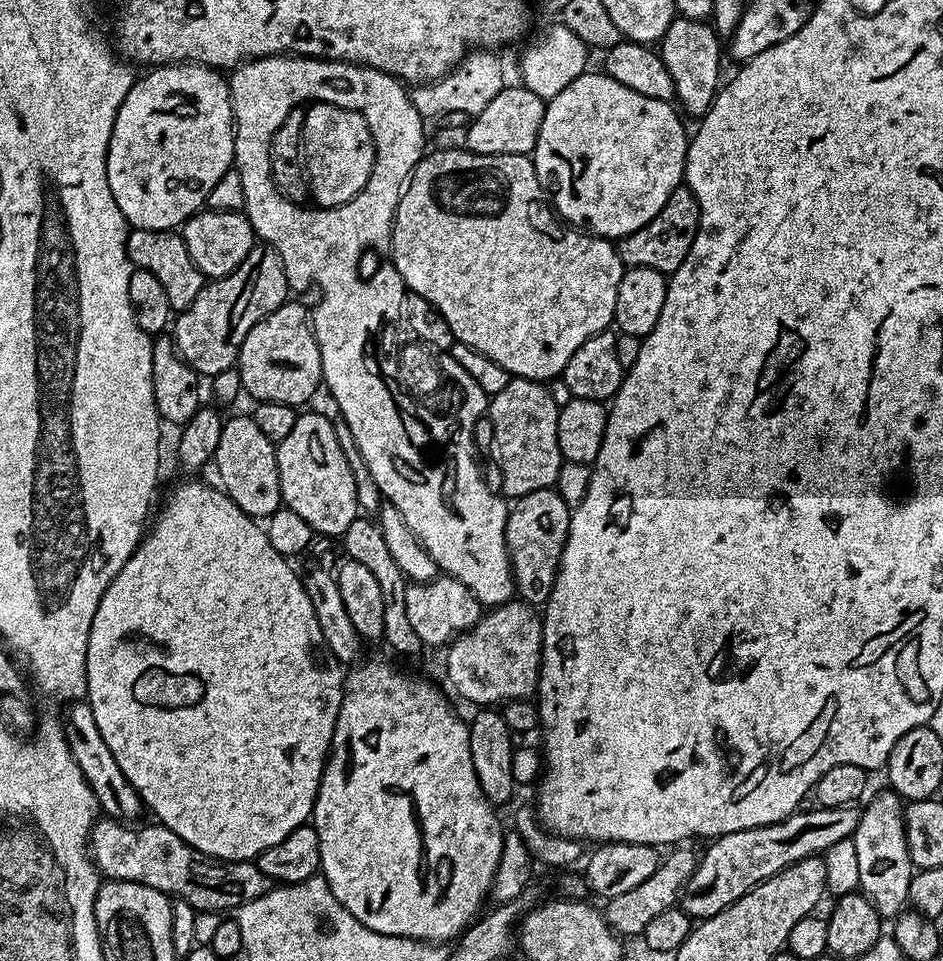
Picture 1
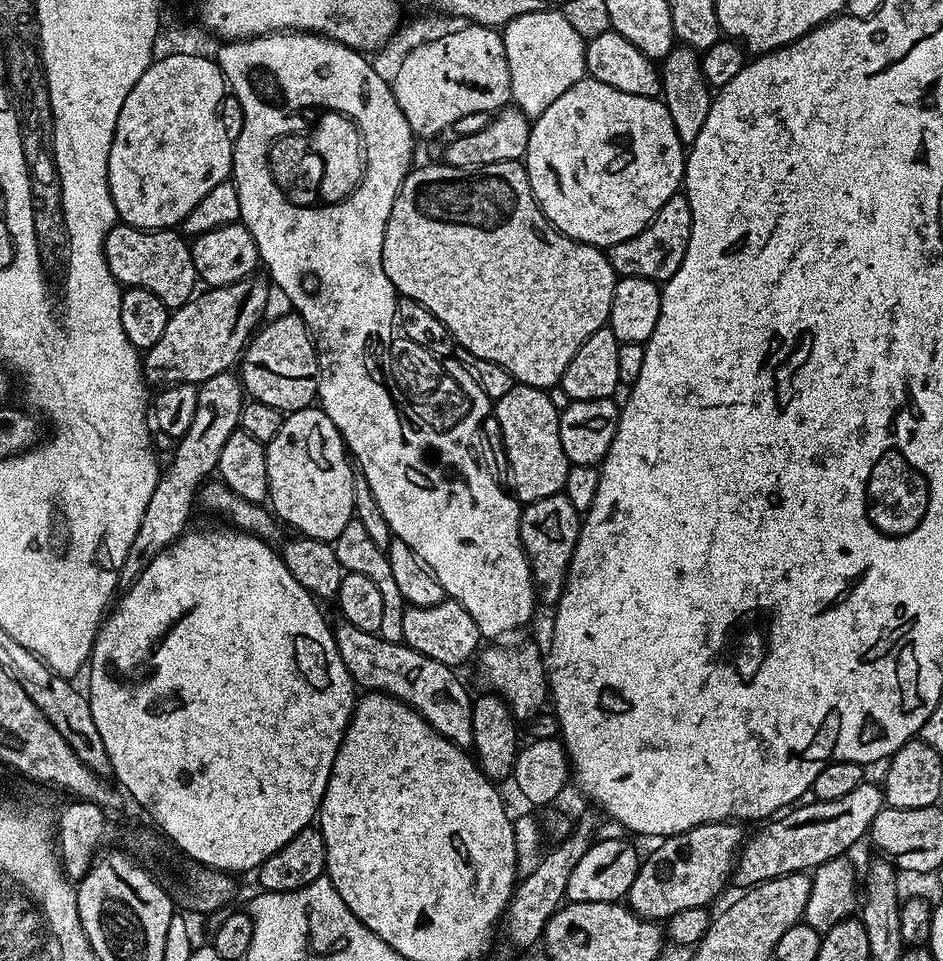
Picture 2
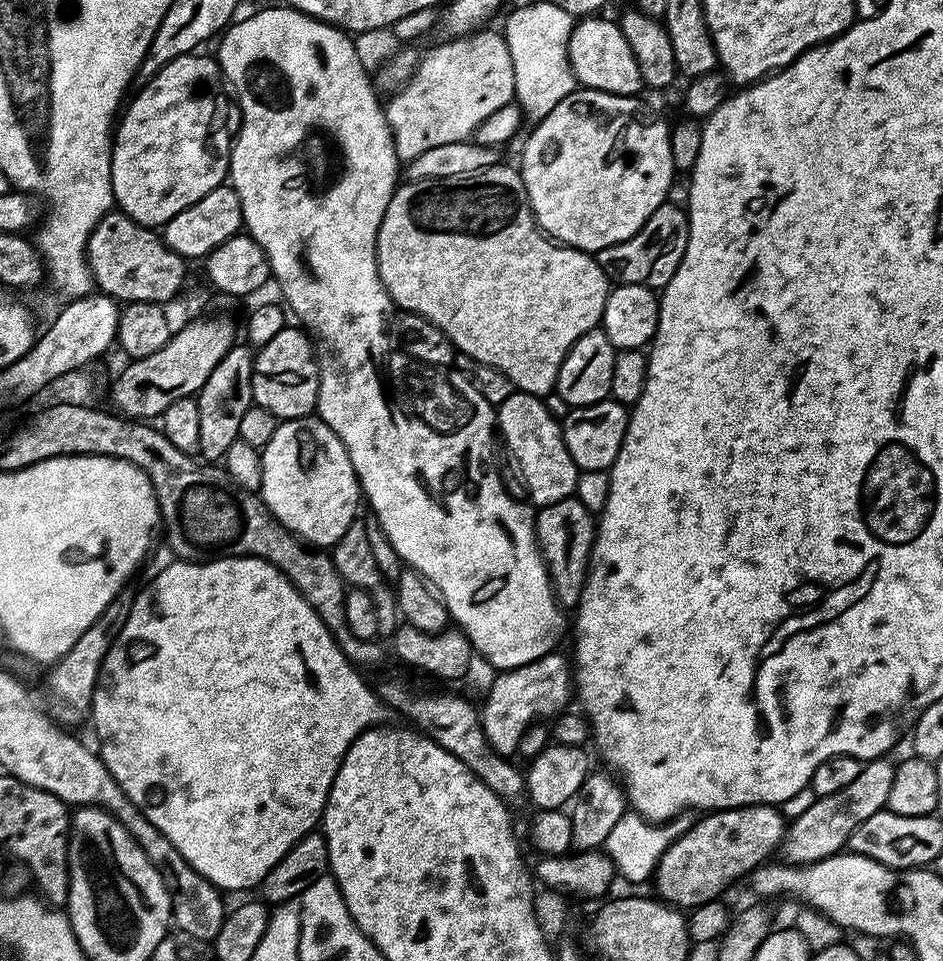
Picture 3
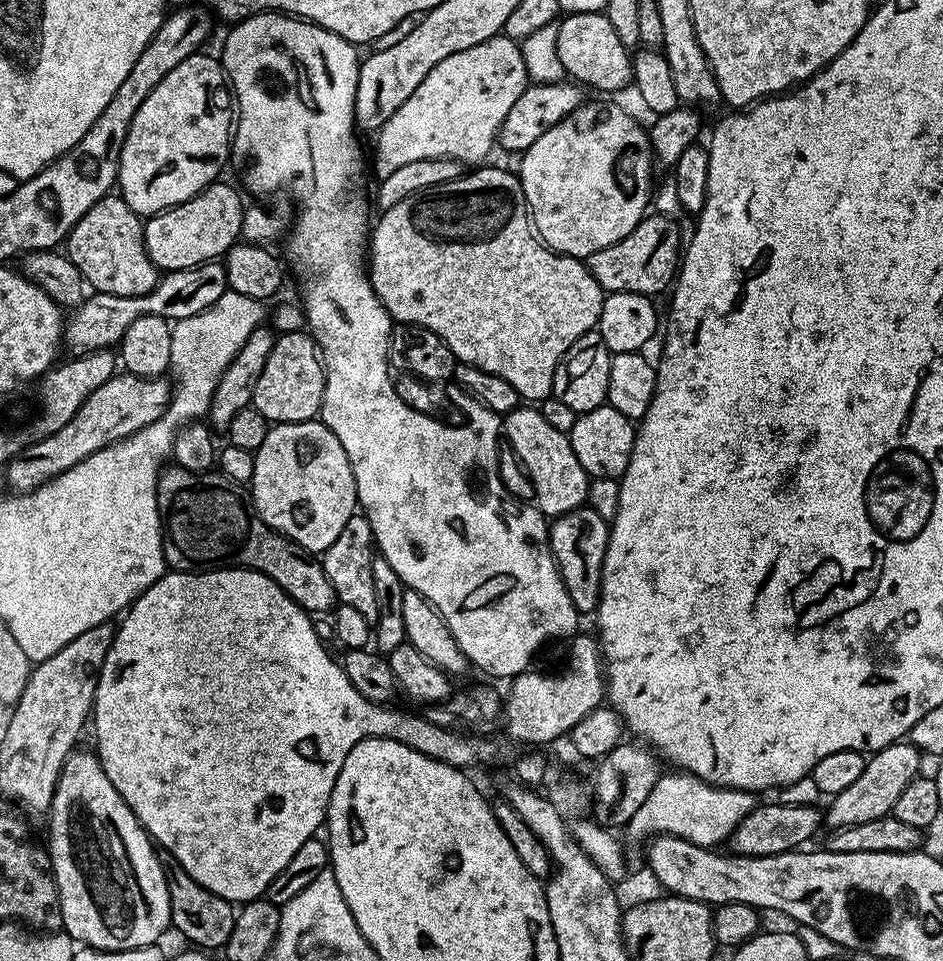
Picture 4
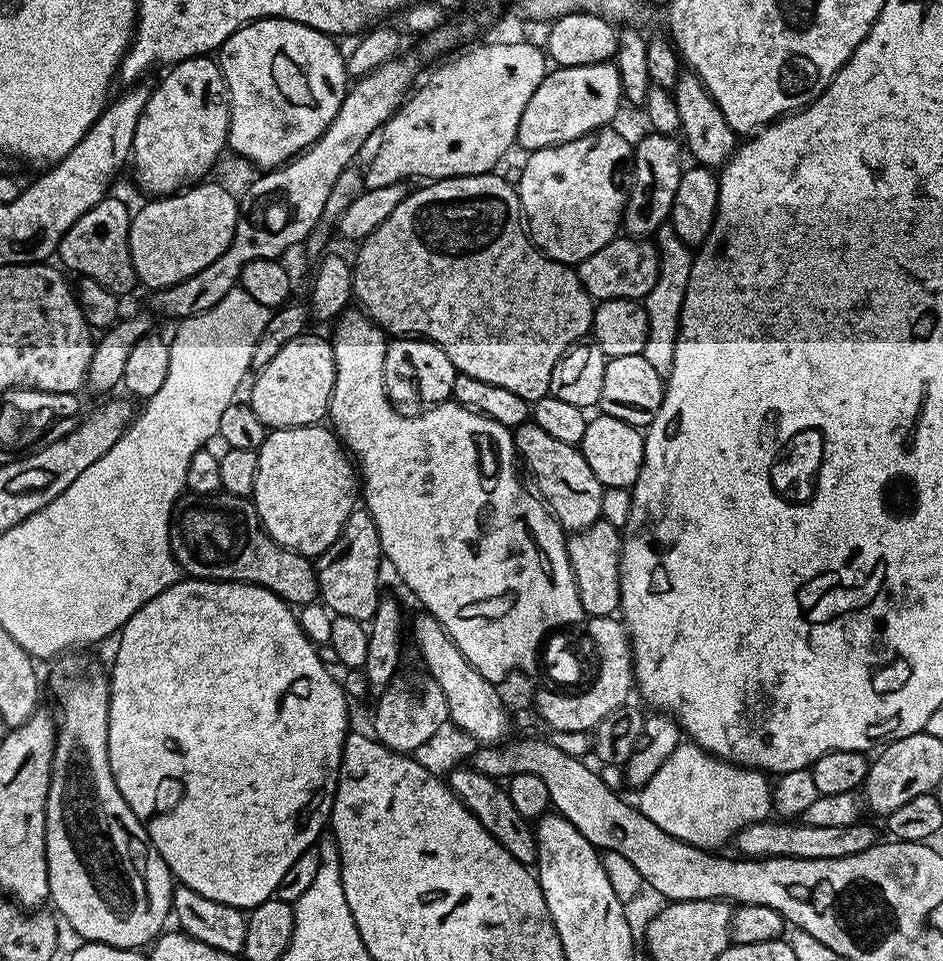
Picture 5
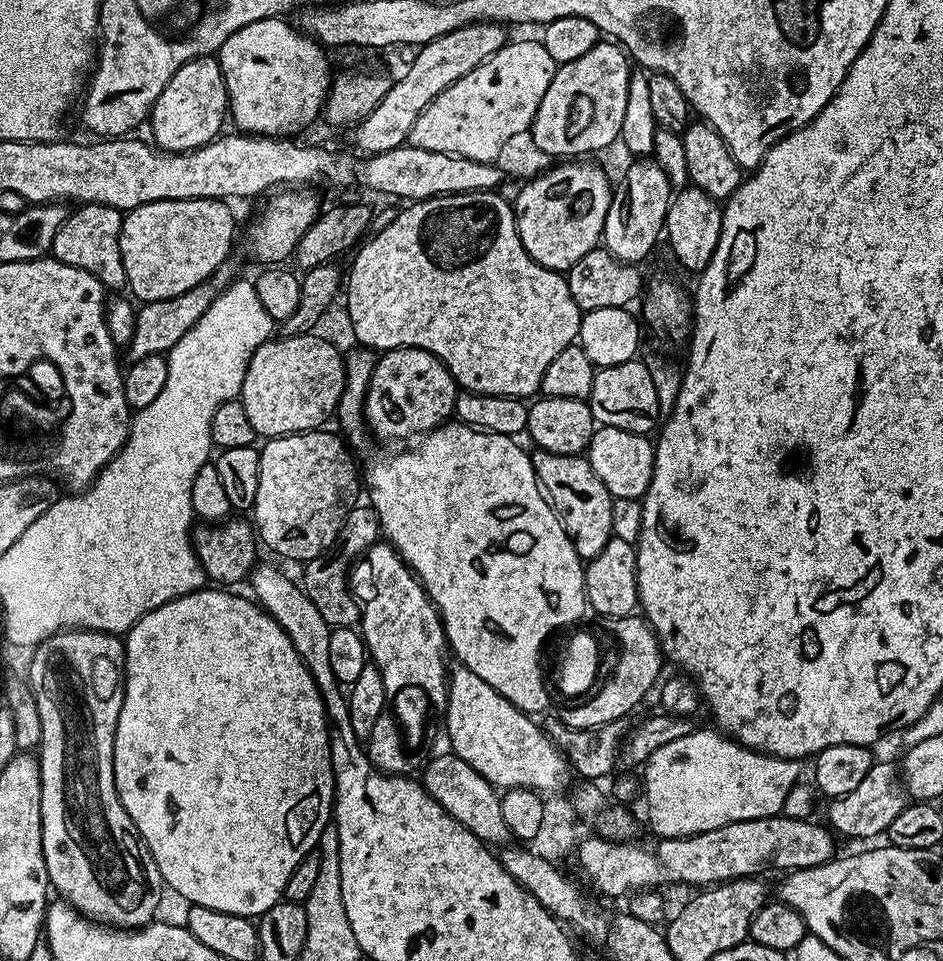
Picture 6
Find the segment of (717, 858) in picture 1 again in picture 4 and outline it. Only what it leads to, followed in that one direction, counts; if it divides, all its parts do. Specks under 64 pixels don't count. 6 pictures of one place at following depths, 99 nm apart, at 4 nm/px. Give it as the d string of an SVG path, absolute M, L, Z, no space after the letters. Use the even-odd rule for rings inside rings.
M897 742L871 753L867 757L862 774L854 781L854 786L846 786L842 794L827 801L827 827L829 824L829 829L839 830L850 826L862 826L862 822L874 822L874 818L889 815L902 790L906 790L906 786L910 786L910 782L921 775L920 759L920 749L915 748L910 742Z

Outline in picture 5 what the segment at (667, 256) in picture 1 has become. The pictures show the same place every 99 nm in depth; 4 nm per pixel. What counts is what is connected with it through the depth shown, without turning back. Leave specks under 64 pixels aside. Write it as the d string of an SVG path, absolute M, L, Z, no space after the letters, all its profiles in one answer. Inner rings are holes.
M620 234L615 240L602 246L602 250L590 254L590 258L575 265L575 270L582 286L591 294L593 301L643 301L658 280L659 254L651 239L633 238L627 234Z

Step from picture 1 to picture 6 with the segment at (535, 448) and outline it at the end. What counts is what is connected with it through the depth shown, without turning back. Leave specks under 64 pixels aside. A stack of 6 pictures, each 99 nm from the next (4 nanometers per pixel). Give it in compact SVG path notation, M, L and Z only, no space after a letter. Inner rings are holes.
M536 450L531 457L536 480L566 530L574 550L580 555L581 561L593 560L602 554L606 542L613 537L610 510L614 497L606 490L606 486L602 486L598 474L594 474L590 462L583 455L559 456L553 452Z

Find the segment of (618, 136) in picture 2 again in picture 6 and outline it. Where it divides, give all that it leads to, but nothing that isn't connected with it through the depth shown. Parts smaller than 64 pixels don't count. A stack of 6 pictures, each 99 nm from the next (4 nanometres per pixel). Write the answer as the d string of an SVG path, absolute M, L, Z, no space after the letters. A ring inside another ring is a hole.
M560 162L557 166L549 167L539 175L533 176L523 186L524 189L514 199L518 238L522 238L522 246L526 246L526 254L534 258L542 266L555 272L567 273L568 269L578 262L590 250L601 243L604 227L606 226L606 210L610 210L610 202L614 195L614 184L608 180L601 165L580 164L584 162Z

